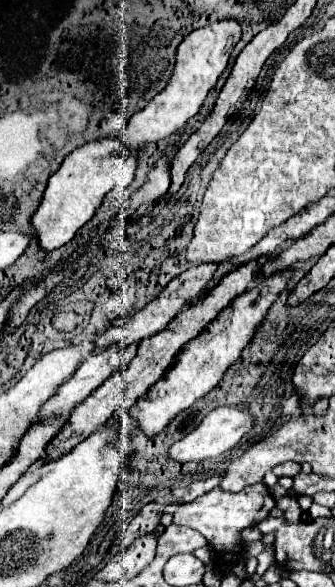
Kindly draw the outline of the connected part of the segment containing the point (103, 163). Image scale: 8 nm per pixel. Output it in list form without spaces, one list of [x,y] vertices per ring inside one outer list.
[[[119,138],[87,142],[77,150],[73,150],[63,160],[61,168],[49,178],[43,200],[31,218],[35,236],[39,240],[39,248],[51,252],[71,242],[77,230],[93,218],[93,214],[103,202],[103,196],[115,186],[119,178],[121,182],[131,184],[135,166],[137,166],[137,152],[127,150],[123,142],[119,142]]]

